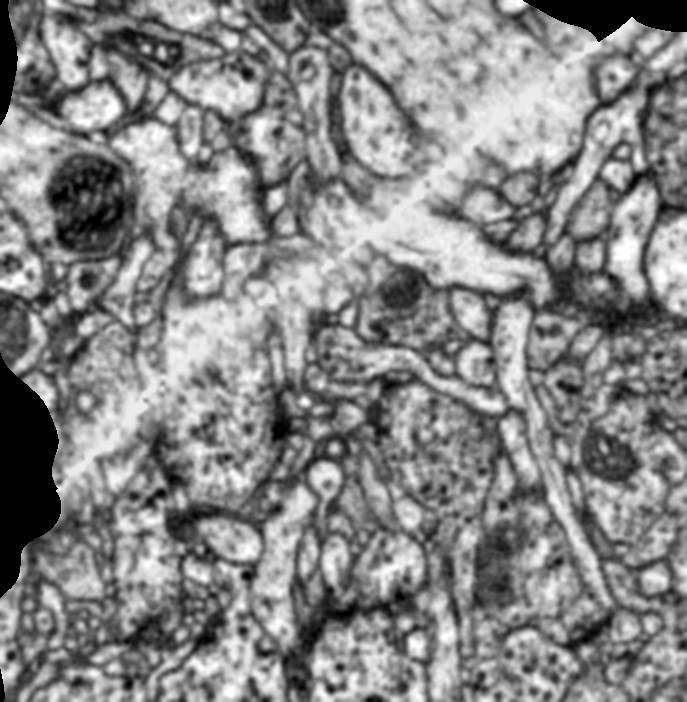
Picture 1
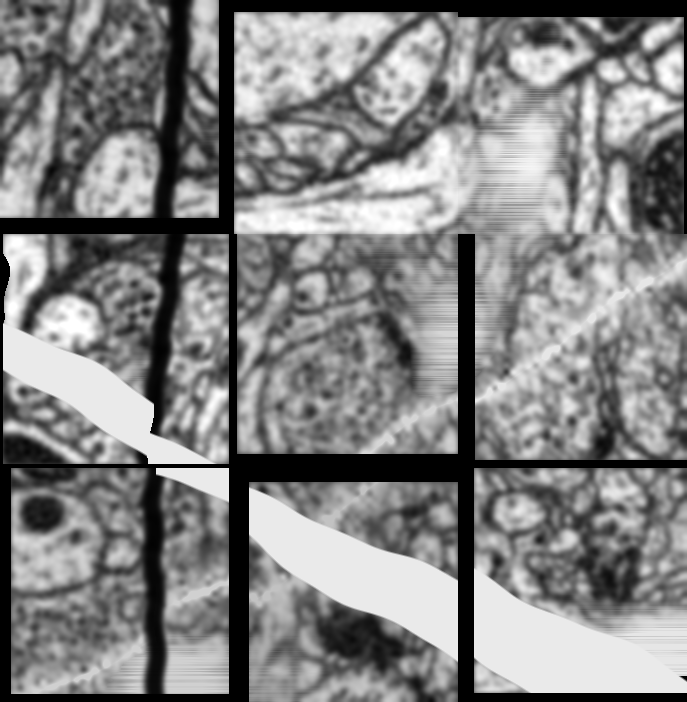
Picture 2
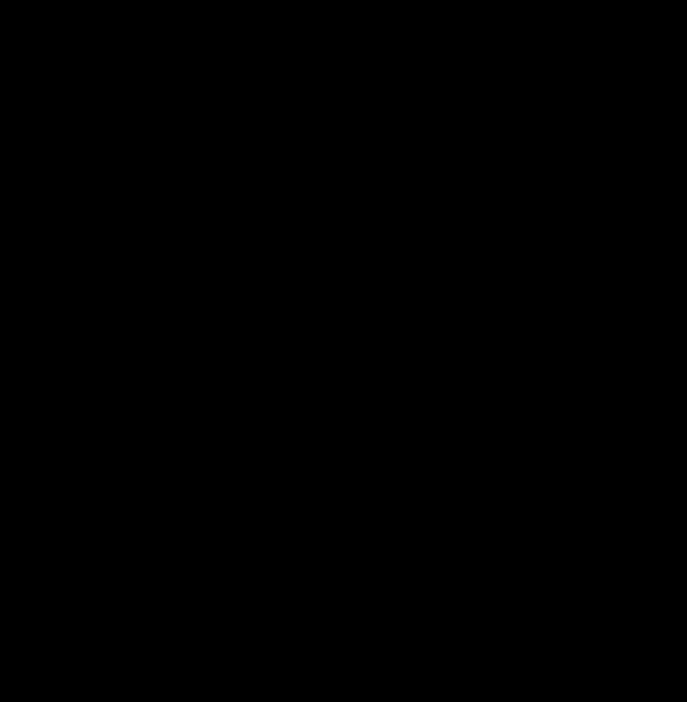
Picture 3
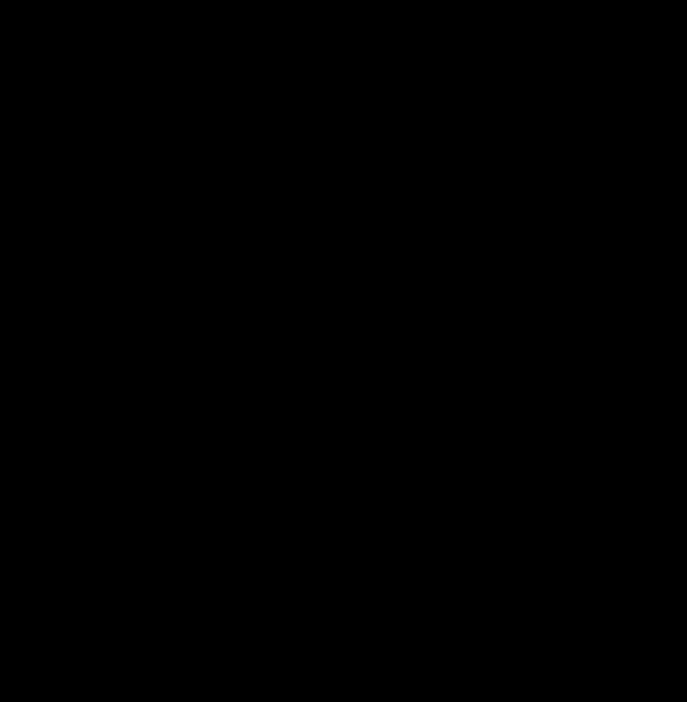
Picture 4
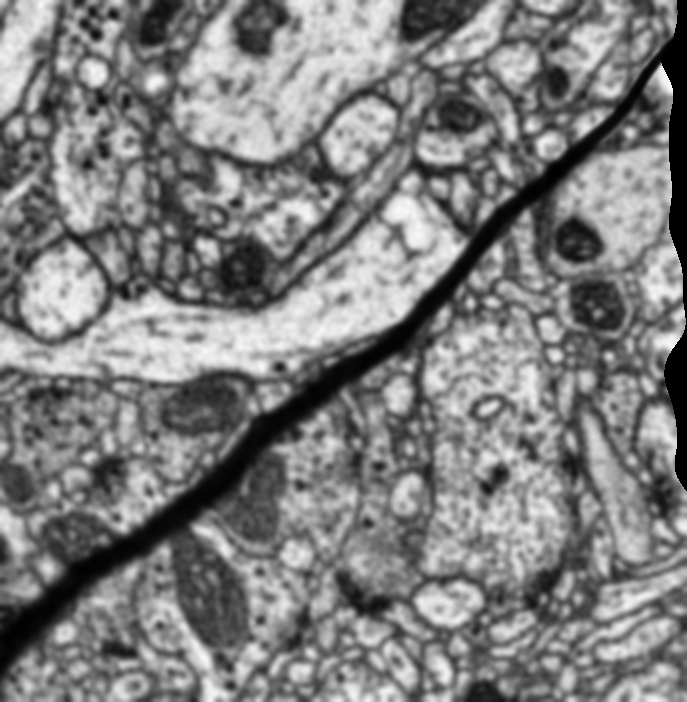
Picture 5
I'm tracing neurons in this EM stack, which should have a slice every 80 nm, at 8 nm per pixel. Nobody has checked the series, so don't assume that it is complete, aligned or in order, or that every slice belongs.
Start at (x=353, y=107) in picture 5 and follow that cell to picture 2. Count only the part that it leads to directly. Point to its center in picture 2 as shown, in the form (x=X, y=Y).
(x=389, y=88)

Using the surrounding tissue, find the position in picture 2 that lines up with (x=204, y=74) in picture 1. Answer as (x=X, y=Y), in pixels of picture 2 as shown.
(x=578, y=33)

